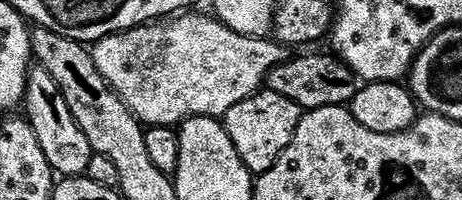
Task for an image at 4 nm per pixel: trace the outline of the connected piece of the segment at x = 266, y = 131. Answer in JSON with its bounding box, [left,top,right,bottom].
[222,89,302,176]

